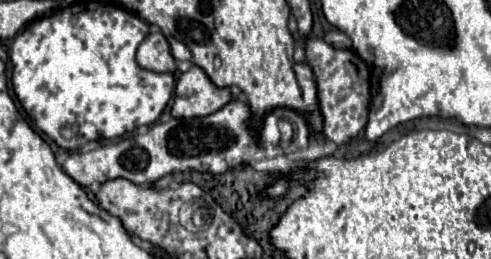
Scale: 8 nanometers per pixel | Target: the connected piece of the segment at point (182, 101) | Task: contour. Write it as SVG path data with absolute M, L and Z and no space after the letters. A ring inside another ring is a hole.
M192 66L180 76L174 94L174 118L208 116L226 106L232 98L230 88L218 88L200 66Z

